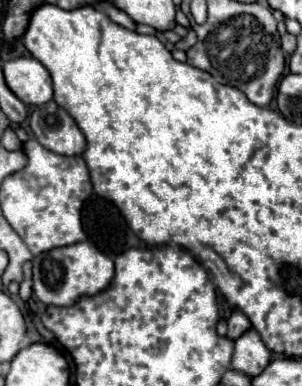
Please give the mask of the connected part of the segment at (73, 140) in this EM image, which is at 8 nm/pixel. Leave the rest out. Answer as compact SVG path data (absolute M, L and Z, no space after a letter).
M54 101L32 111L30 129L42 147L60 155L80 155L86 147L76 121Z

